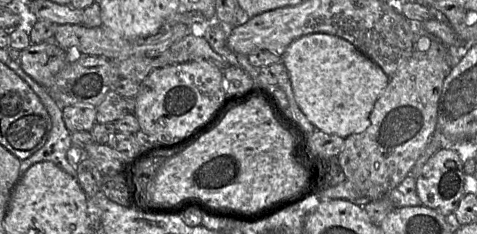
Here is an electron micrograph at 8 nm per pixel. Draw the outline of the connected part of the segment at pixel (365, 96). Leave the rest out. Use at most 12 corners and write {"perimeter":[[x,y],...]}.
{"perimeter":[[327,33],[281,56],[317,130],[369,126],[390,77]]}

